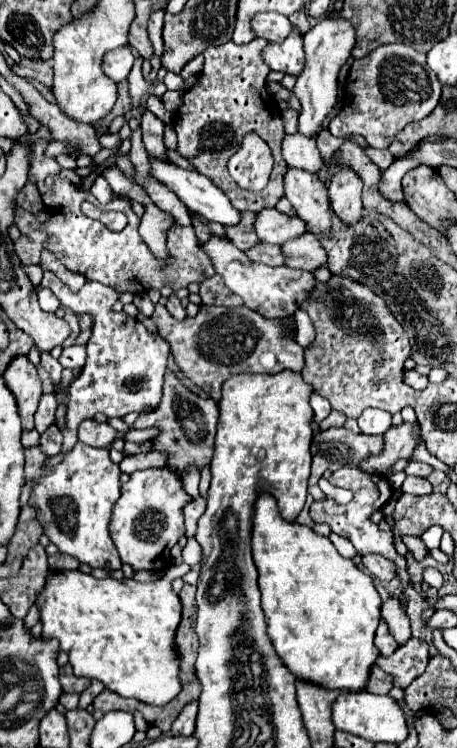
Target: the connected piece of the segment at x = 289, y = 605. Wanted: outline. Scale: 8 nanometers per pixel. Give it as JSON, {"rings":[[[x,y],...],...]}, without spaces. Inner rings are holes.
{"rings":[[[261,494],[255,502],[251,546],[253,560],[259,570],[261,608],[265,612],[267,636],[287,670],[295,674],[297,680],[325,686],[329,690],[365,690],[371,666],[375,666],[375,658],[379,658],[379,648],[373,638],[381,618],[381,598],[371,576],[359,570],[353,560],[343,558],[329,538],[319,536],[297,522],[285,522],[279,516],[275,498],[269,494]]]}

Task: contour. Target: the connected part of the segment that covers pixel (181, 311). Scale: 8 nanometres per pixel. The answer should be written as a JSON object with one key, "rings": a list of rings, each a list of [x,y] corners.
{"rings":[[[175,292],[169,294],[169,300],[167,300],[165,306],[167,306],[167,310],[169,310],[169,314],[171,314],[173,318],[185,318],[185,308],[181,306],[181,300],[177,298]]]}

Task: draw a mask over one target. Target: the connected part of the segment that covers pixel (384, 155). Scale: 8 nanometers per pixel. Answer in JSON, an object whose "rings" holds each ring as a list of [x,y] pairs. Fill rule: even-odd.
{"rings":[[[365,148],[365,154],[371,158],[371,162],[375,162],[381,170],[387,170],[393,162],[395,162],[395,156],[389,152],[389,150],[377,150],[377,148]]]}

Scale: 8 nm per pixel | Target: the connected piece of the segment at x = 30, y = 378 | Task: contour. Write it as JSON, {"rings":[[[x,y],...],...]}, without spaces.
{"rings":[[[17,356],[3,374],[5,386],[9,386],[11,394],[17,400],[19,416],[23,420],[23,430],[33,430],[33,414],[37,410],[39,398],[43,396],[41,380],[37,368],[27,360],[27,356]]]}

